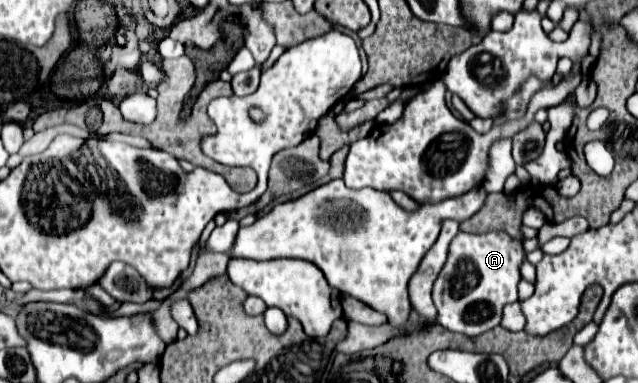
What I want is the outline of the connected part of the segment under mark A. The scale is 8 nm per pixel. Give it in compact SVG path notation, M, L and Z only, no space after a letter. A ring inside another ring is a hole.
M492 231L484 235L458 233L450 245L448 261L442 273L450 273L450 283L434 291L434 305L438 309L436 321L454 333L468 337L478 337L500 325L502 309L508 303L518 299L518 281L520 281L520 263L524 261L522 241L508 237L504 231Z

